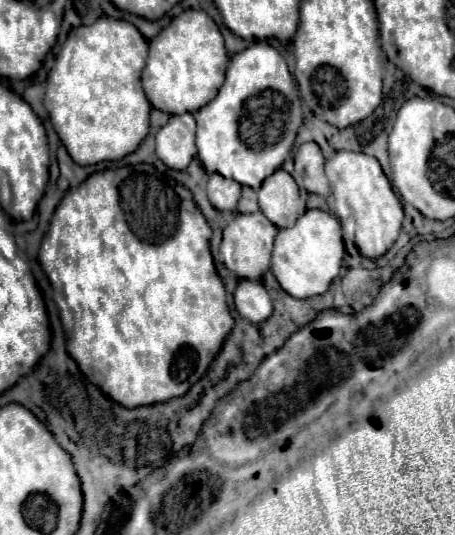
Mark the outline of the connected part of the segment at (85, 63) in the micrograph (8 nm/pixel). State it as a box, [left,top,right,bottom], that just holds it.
[44,16,152,164]

